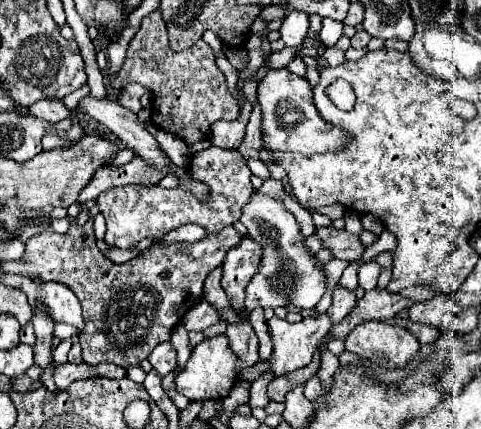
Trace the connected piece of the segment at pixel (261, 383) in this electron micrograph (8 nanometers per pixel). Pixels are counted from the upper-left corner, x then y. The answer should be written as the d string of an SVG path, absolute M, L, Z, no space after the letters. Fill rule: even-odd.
M267 373L267 375L263 375L263 377L259 377L253 385L251 385L251 395L249 395L249 401L247 401L247 405L251 407L251 409L255 409L255 407L267 407L267 403L269 403L269 399L267 399L267 383L273 379L273 375L271 373Z

